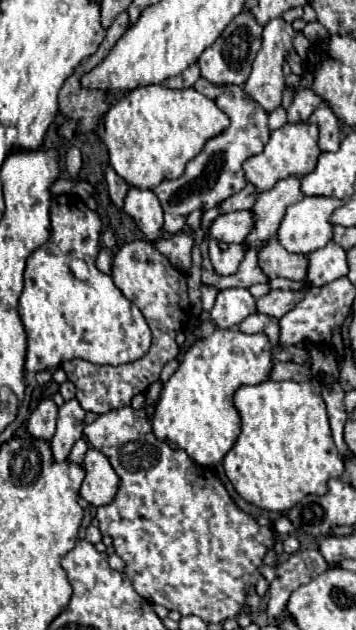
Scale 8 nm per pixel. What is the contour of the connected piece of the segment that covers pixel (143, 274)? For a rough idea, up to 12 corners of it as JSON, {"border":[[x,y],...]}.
{"border":[[147,240],[113,260],[153,346],[127,364],[65,362],[79,404],[129,406],[179,354],[187,276]]}

